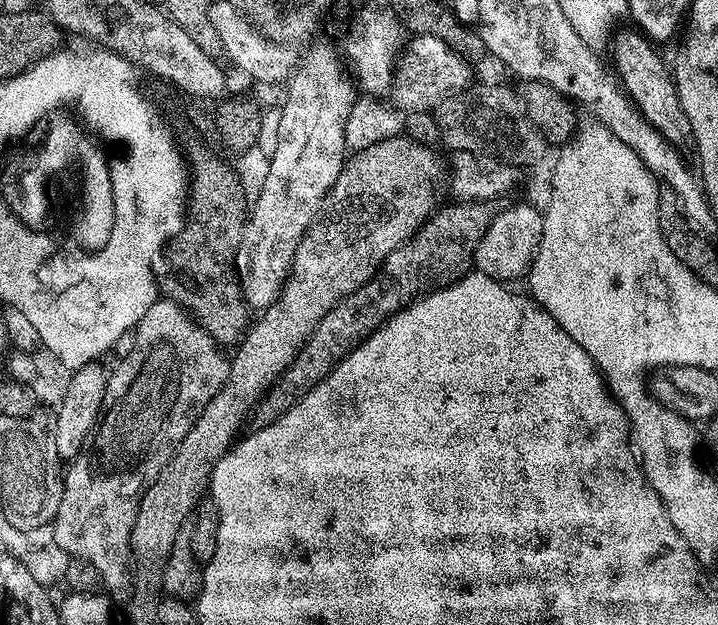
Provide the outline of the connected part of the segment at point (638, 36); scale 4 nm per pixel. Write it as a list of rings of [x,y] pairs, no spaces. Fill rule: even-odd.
[[[639,31],[620,32],[616,37],[611,37],[612,64],[619,83],[628,94],[629,100],[636,108],[672,144],[672,147],[680,150],[683,144],[693,143],[692,131],[690,130],[690,118],[686,118],[686,110],[682,110],[682,102],[678,98],[676,81],[673,73],[664,65],[664,60],[655,52],[653,45],[647,36]]]

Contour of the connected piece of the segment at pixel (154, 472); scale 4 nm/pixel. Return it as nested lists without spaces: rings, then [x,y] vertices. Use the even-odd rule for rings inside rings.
[[[167,298],[156,299],[146,314],[142,314],[134,329],[135,336],[136,345],[125,354],[124,361],[116,369],[111,369],[101,414],[84,443],[84,449],[63,475],[62,502],[51,523],[58,546],[62,546],[69,557],[90,562],[90,566],[98,570],[103,591],[113,601],[120,602],[127,601],[130,595],[130,530],[138,514],[140,496],[145,487],[158,478],[166,462],[170,462],[176,447],[186,434],[190,434],[210,398],[218,394],[226,382],[230,363],[229,357],[220,353],[223,351],[216,339],[185,309]]]

